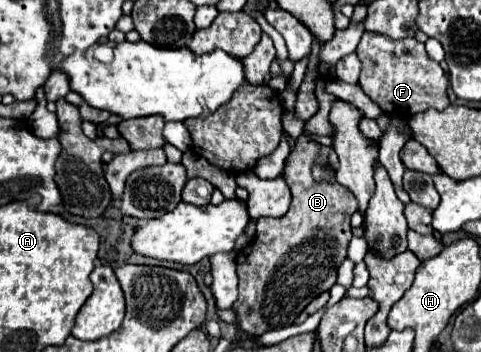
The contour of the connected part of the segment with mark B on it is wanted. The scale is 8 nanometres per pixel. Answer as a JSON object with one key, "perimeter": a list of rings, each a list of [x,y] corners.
{"perimeter":[[[305,134],[297,138],[297,146],[285,162],[283,178],[291,190],[289,212],[281,218],[259,218],[255,240],[251,240],[243,250],[237,252],[237,274],[239,274],[239,298],[233,304],[237,314],[235,324],[251,336],[261,336],[267,330],[279,330],[295,324],[301,310],[317,298],[321,292],[327,292],[337,282],[337,268],[347,256],[347,246],[351,240],[349,218],[357,210],[357,198],[353,192],[339,182],[315,182],[311,176],[313,160],[321,146],[309,140]]]}

